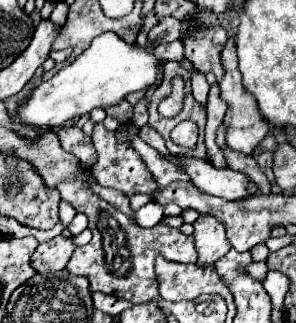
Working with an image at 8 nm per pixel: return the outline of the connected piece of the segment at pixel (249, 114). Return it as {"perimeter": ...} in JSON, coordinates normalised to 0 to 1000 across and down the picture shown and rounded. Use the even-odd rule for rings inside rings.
{"perimeter":[[[770,124],[757,155],[750,155],[750,198],[757,198],[757,217],[764,217],[764,235],[757,248],[743,254],[743,279],[750,279],[750,297],[757,310],[770,316],[770,347],[757,359],[757,390],[764,390],[764,446],[770,458],[784,458],[791,471],[818,471],[824,483],[851,483],[858,458],[892,433],[892,421],[912,409],[912,390],[905,378],[878,359],[872,334],[865,334],[865,310],[824,279],[818,266],[818,235],[811,235],[811,217],[804,217],[804,186],[797,186],[797,149],[791,149],[791,130]]]}

